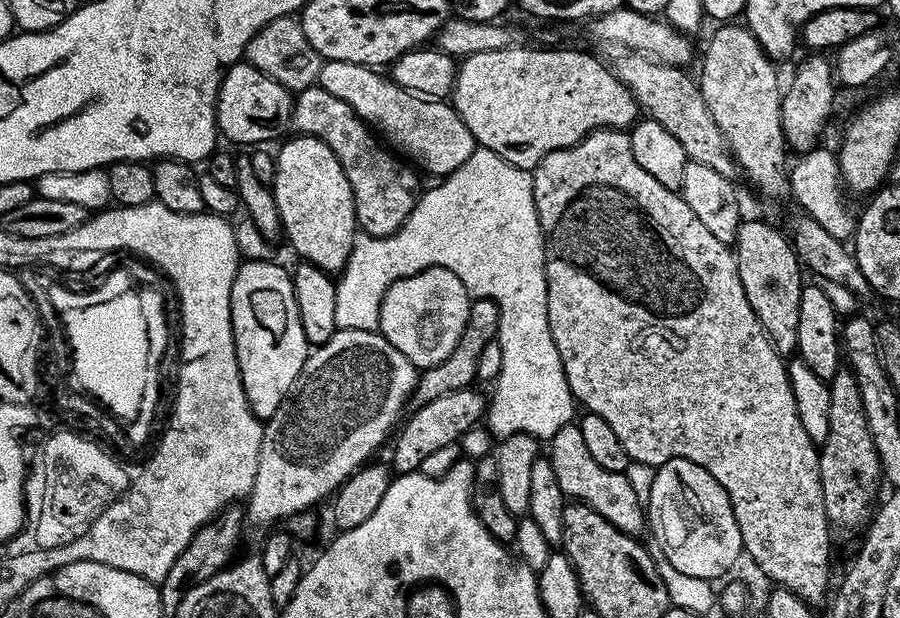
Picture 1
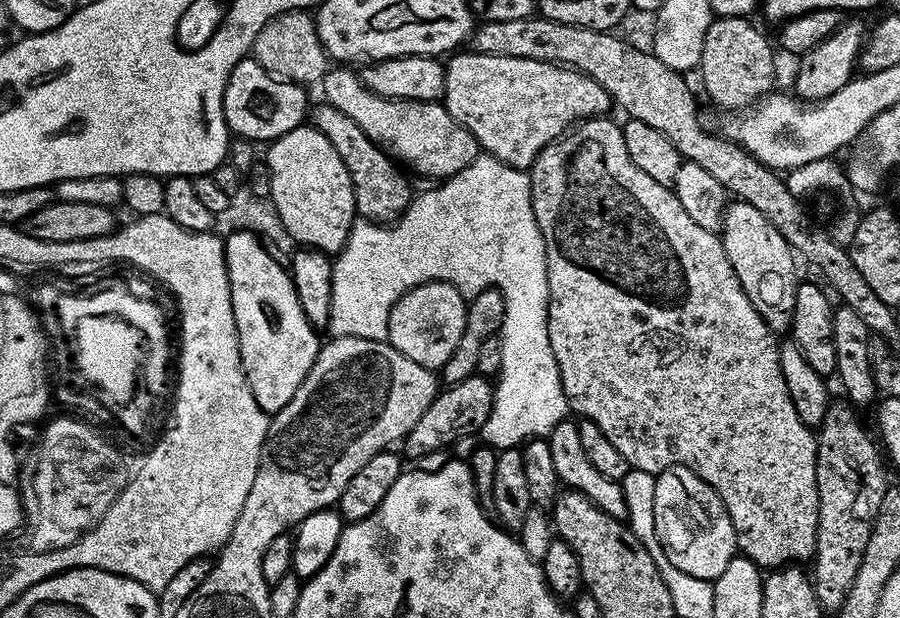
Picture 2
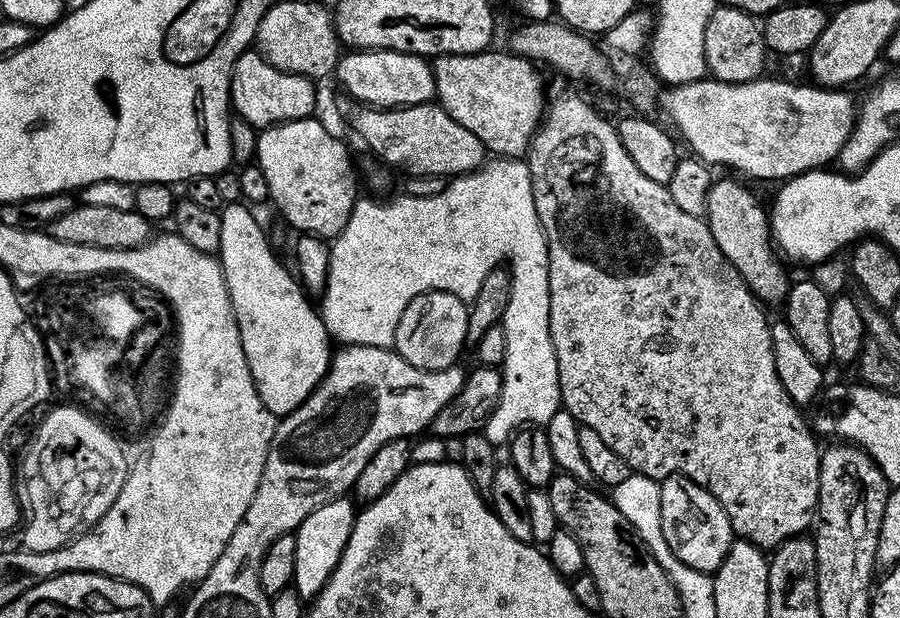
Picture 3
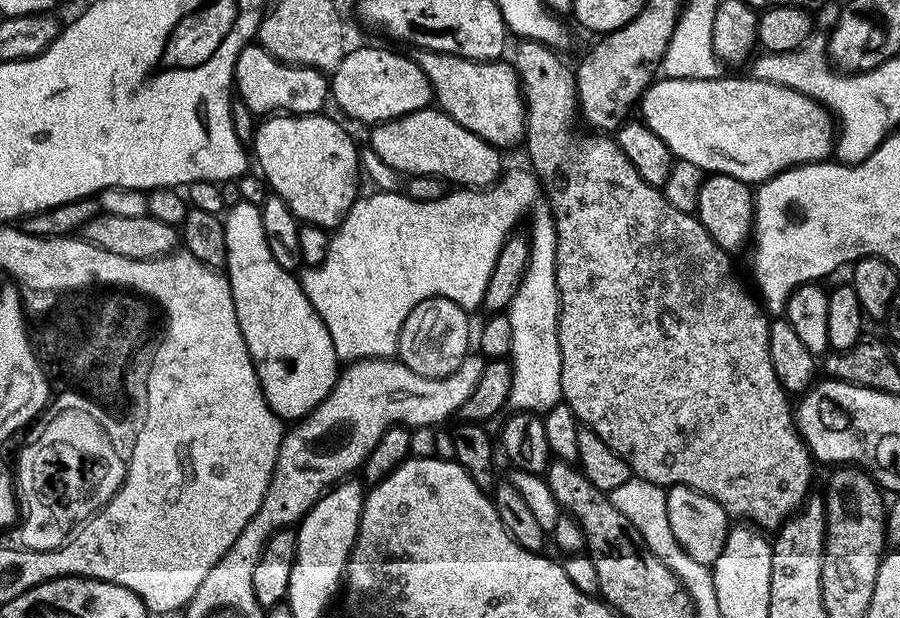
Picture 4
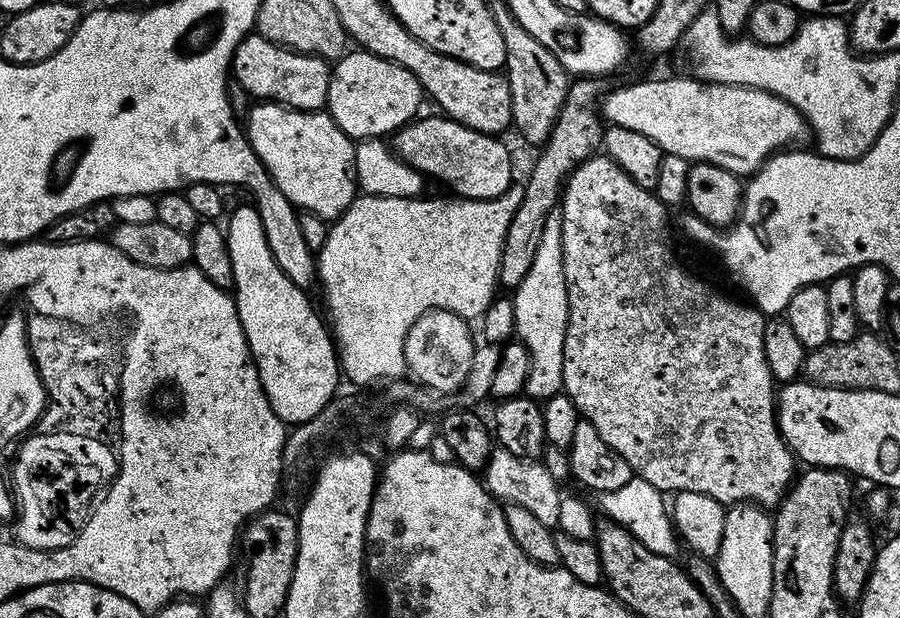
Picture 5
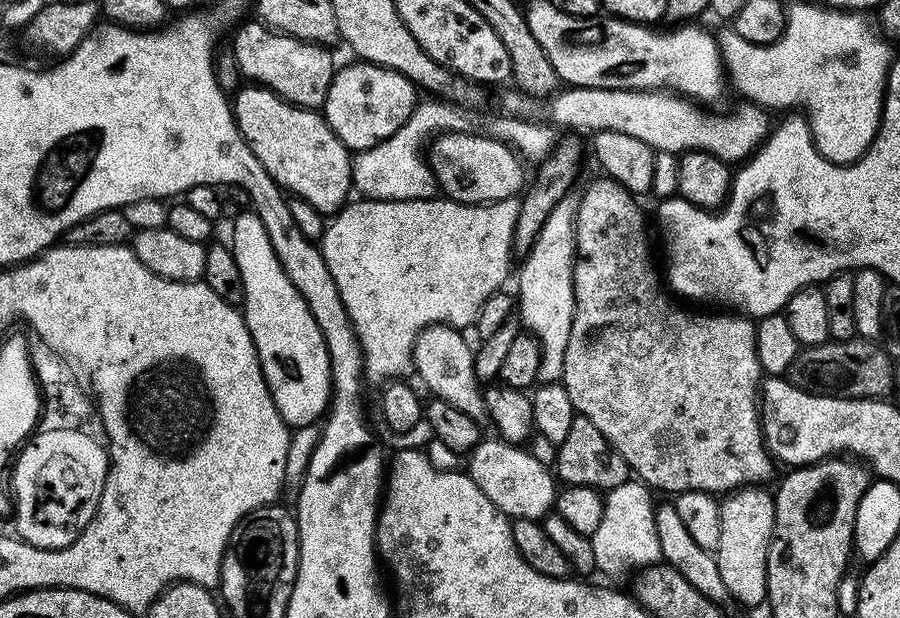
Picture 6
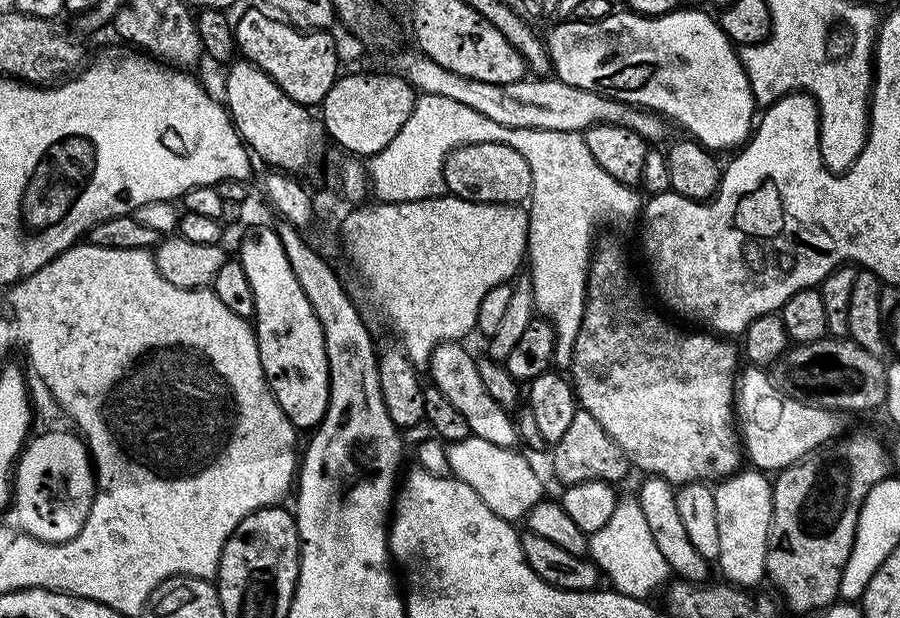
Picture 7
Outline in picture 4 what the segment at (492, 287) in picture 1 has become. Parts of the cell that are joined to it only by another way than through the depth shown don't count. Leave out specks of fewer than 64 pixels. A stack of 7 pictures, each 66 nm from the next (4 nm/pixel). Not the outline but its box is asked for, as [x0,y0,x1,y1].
[302,150,562,414]

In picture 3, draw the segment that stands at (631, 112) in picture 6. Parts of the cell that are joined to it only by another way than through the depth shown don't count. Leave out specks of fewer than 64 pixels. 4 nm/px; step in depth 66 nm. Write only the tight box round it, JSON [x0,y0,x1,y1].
[662,78,858,182]

